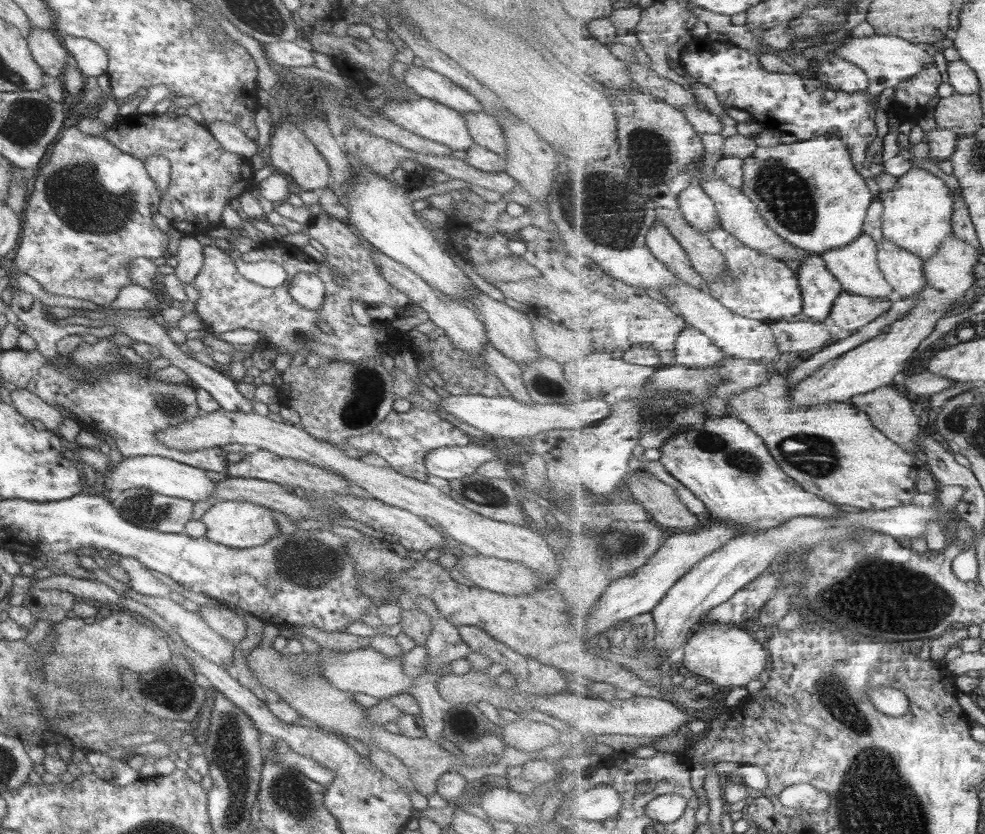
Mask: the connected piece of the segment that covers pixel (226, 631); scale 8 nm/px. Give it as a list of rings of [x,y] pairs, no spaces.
[[[201,605],[197,610],[205,624],[230,643],[237,644],[245,636],[245,621],[238,612],[231,611],[227,606],[210,607]]]

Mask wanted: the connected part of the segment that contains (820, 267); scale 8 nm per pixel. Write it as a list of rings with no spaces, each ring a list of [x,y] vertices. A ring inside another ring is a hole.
[[[806,251],[797,274],[803,292],[805,316],[813,322],[830,323],[835,302],[844,292],[842,282],[831,272],[822,255],[813,251]]]

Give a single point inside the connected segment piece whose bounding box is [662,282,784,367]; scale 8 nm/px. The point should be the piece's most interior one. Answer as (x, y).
(739, 337)

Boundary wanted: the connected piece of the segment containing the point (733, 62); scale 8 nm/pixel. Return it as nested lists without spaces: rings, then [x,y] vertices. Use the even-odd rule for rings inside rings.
[[[707,36],[692,37],[680,54],[684,70],[697,81],[712,89],[725,107],[741,108],[767,129],[794,134],[799,141],[829,135],[846,142],[859,174],[874,180],[886,170],[882,163],[867,160],[867,148],[877,138],[875,110],[868,92],[843,92],[802,72],[785,74],[769,72],[761,66],[759,54],[745,50],[731,42],[711,41]]]

